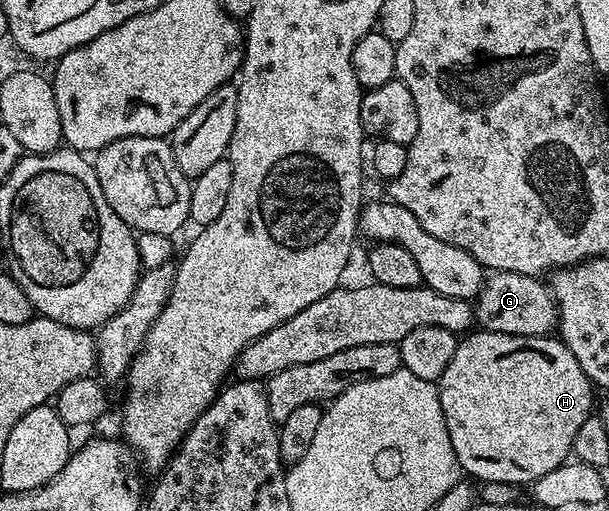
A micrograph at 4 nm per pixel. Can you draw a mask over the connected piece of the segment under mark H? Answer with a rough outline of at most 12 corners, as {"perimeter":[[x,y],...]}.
{"perimeter":[[475,329],[437,380],[464,472],[568,462],[593,384],[555,337]]}

